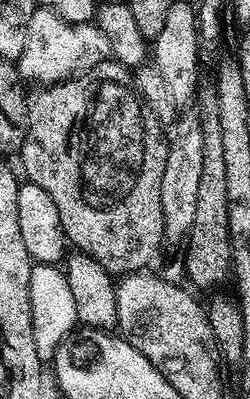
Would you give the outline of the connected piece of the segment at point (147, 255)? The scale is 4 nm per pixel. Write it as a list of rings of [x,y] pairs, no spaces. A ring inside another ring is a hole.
[[[109,60],[98,64],[93,70],[88,70],[84,74],[78,74],[75,78],[65,78],[62,82],[41,85],[31,91],[28,99],[28,131],[26,140],[18,152],[18,159],[24,165],[23,177],[29,182],[38,184],[38,188],[46,188],[50,200],[54,200],[58,208],[58,220],[64,229],[65,239],[72,242],[77,251],[102,264],[109,274],[113,276],[123,276],[137,272],[147,271],[160,258],[160,249],[166,246],[166,239],[163,230],[161,185],[162,174],[166,169],[166,158],[169,150],[169,139],[166,137],[165,127],[161,126],[156,114],[147,109],[142,101],[137,87],[133,85],[134,78],[129,67],[123,66],[120,62]]]

